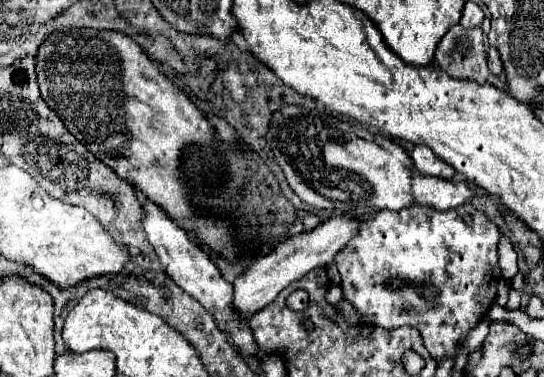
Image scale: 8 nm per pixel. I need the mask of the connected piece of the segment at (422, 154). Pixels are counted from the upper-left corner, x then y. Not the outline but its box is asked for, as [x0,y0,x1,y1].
[410,145,454,179]

